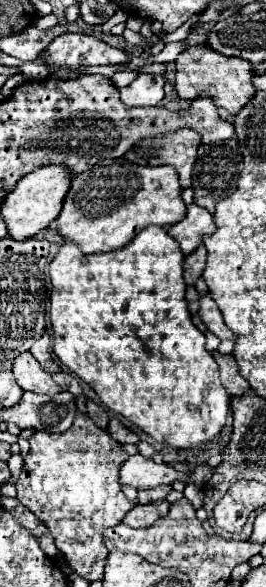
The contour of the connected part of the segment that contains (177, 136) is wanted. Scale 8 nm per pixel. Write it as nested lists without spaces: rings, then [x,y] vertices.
[[[180,128],[168,134],[156,134],[142,138],[128,152],[126,158],[140,166],[164,166],[170,164],[180,172],[182,188],[192,184],[192,166],[200,146],[200,134],[190,128]]]

